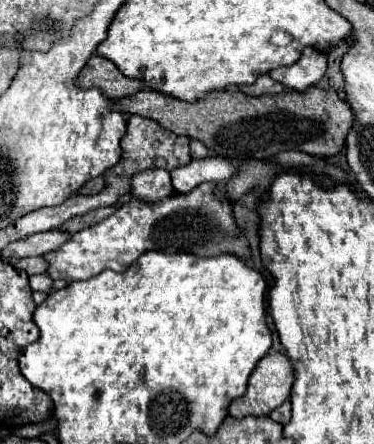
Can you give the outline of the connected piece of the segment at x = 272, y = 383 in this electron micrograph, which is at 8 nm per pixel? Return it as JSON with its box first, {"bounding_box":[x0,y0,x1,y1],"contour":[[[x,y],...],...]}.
{"bounding_box":[230,353,294,419],"contour":[[[266,353],[248,379],[248,391],[230,405],[230,415],[236,419],[248,415],[270,415],[280,407],[292,389],[294,373],[284,353]]]}

